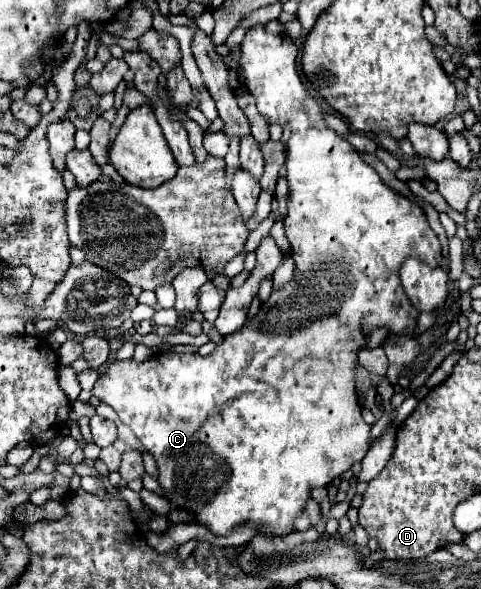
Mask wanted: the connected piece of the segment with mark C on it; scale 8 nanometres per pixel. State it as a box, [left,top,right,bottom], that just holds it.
[92,25,442,535]

